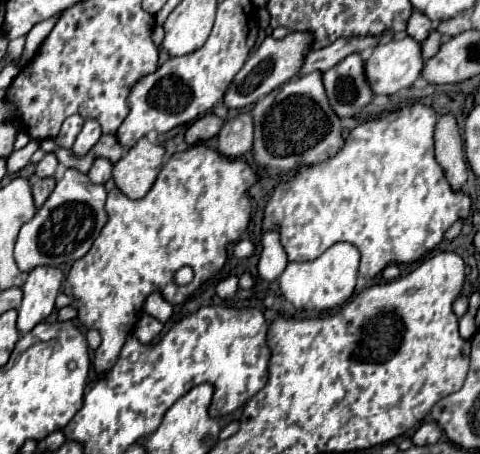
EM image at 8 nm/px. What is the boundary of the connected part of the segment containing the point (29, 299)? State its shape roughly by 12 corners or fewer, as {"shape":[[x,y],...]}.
{"shape":[[35,267],[23,285],[17,329],[53,313],[63,273]]}

